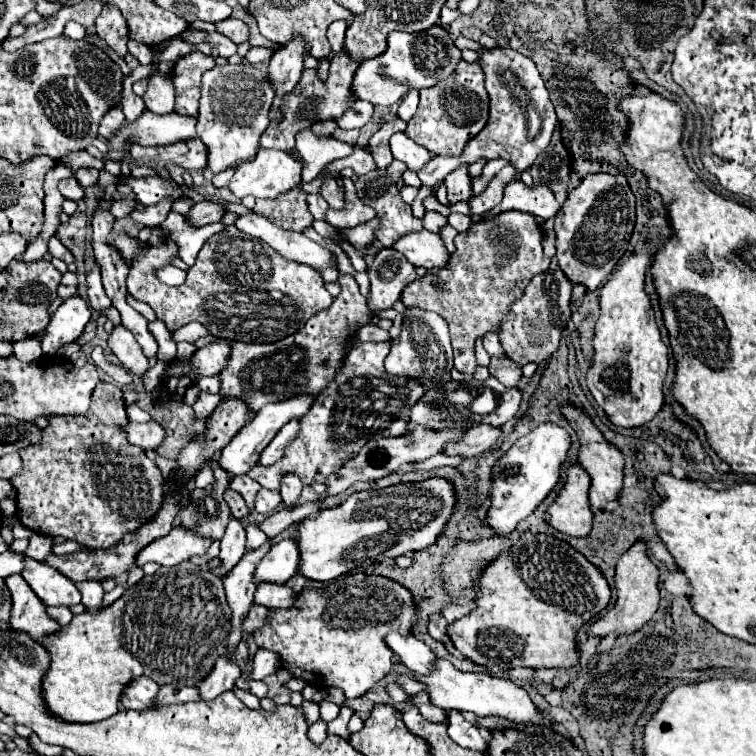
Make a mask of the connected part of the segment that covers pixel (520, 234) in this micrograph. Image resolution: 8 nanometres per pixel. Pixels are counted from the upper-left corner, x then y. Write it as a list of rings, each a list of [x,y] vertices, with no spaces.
[[[508,210],[486,216],[480,222],[472,222],[466,232],[460,232],[454,238],[456,252],[452,254],[452,268],[426,272],[424,278],[418,278],[404,288],[404,306],[432,310],[448,322],[454,348],[454,368],[458,372],[470,376],[476,370],[476,338],[490,330],[498,332],[498,320],[502,320],[502,314],[510,310],[510,304],[522,296],[532,276],[548,270],[550,258],[542,252],[542,238],[542,228],[532,214]]]

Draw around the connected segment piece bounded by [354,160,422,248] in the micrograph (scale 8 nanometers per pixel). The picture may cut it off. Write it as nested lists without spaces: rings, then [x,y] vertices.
[[[394,160],[394,162],[388,166],[388,170],[368,172],[366,176],[358,176],[356,182],[354,182],[358,198],[360,198],[366,206],[370,206],[370,208],[376,210],[376,218],[380,220],[380,224],[378,224],[378,228],[374,230],[374,236],[376,236],[376,240],[382,242],[382,246],[386,246],[386,248],[390,248],[390,244],[394,244],[394,240],[398,240],[398,236],[404,236],[404,234],[408,234],[408,232],[418,232],[418,230],[422,230],[422,220],[418,220],[418,218],[412,214],[410,206],[402,200],[402,196],[400,196],[400,192],[398,192],[398,188],[396,188],[396,182],[402,178],[402,174],[404,174],[406,170],[408,170],[406,164]]]

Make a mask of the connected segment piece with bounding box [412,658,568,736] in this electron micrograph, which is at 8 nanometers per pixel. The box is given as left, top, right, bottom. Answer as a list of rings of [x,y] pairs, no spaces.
[[[436,658],[434,670],[426,676],[420,676],[412,672],[412,678],[422,682],[426,686],[426,692],[430,696],[430,702],[442,710],[458,710],[458,712],[472,712],[476,716],[502,716],[510,720],[512,724],[542,724],[552,726],[556,732],[562,732],[568,736],[566,728],[556,726],[552,722],[546,722],[544,716],[538,712],[538,708],[530,702],[524,688],[516,686],[510,680],[504,678],[492,678],[488,674],[464,674],[452,666],[450,660]]]

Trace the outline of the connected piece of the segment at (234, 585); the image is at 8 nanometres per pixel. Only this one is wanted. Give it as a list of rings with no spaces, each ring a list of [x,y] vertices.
[[[270,540],[260,546],[254,552],[246,552],[244,558],[234,566],[234,572],[230,572],[230,576],[226,576],[224,580],[224,588],[226,588],[226,600],[232,608],[230,614],[230,636],[226,638],[226,648],[238,648],[242,634],[244,634],[244,618],[252,608],[252,600],[254,600],[254,564],[258,564],[258,560],[264,556],[266,548],[270,546]]]

